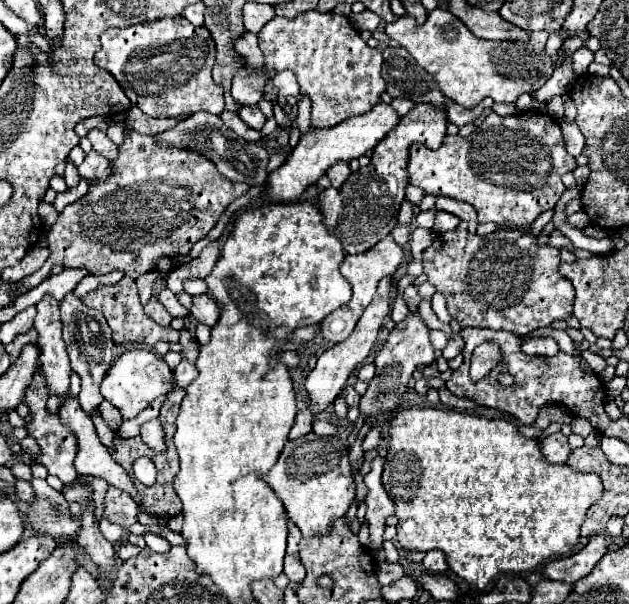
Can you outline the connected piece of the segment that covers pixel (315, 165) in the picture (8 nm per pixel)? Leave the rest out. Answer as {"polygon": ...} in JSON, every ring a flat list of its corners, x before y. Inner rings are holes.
{"polygon":[[379,102,367,114,357,116,357,118,353,116,351,120,345,120,335,128,327,128,327,130,311,128,307,134,301,136,299,144,295,146,295,150,291,152,287,162,269,174,263,194,267,198,273,198,275,202,297,200,305,192,305,188,315,184,333,164,349,162,353,158,363,156,367,150,373,150,399,124,399,120,401,120,401,116,393,110,391,104]]}

